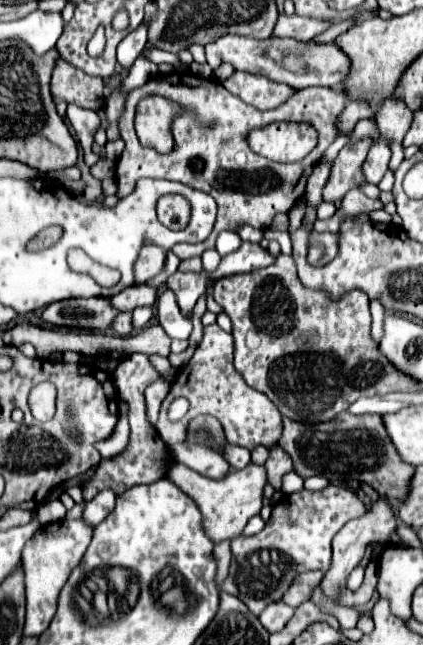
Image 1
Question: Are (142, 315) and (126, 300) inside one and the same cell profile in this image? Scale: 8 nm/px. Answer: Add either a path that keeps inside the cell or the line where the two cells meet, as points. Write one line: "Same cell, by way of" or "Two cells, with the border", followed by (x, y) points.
Two cells, with the border (132, 312), (139, 307), (155, 307)

